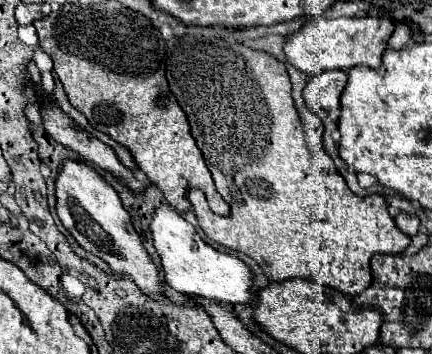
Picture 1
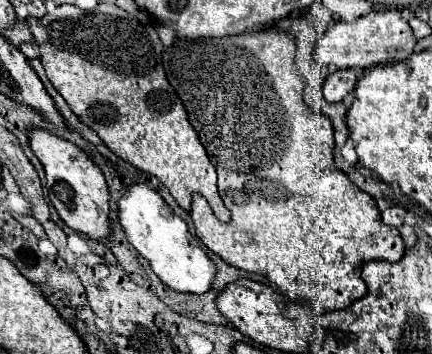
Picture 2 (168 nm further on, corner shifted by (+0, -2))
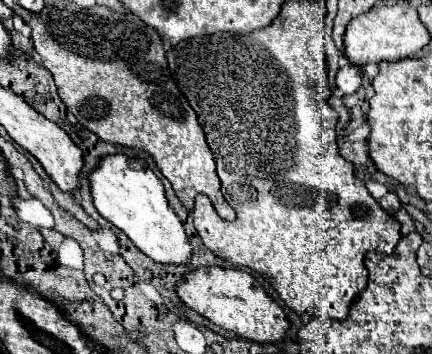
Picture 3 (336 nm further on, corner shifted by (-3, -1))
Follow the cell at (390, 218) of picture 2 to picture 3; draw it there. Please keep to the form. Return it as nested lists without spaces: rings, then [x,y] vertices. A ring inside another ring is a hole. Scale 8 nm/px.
[[[392,191],[380,199],[380,205],[382,205],[390,215],[394,215],[398,209],[402,209],[400,199],[398,199],[398,197],[396,197],[396,193],[392,193]]]

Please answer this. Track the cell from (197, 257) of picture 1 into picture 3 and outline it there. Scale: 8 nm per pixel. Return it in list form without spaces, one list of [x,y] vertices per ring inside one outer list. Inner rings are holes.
[[[114,153],[102,157],[98,169],[90,173],[92,197],[98,213],[120,229],[144,255],[162,265],[188,265],[192,245],[182,227],[182,221],[168,205],[162,181],[148,169],[142,159]]]

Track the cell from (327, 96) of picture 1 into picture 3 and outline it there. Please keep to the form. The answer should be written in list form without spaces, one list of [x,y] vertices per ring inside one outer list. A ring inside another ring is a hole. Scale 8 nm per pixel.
[[[346,65],[336,73],[336,87],[344,93],[344,95],[352,95],[360,89],[362,85],[362,73],[356,65]]]

